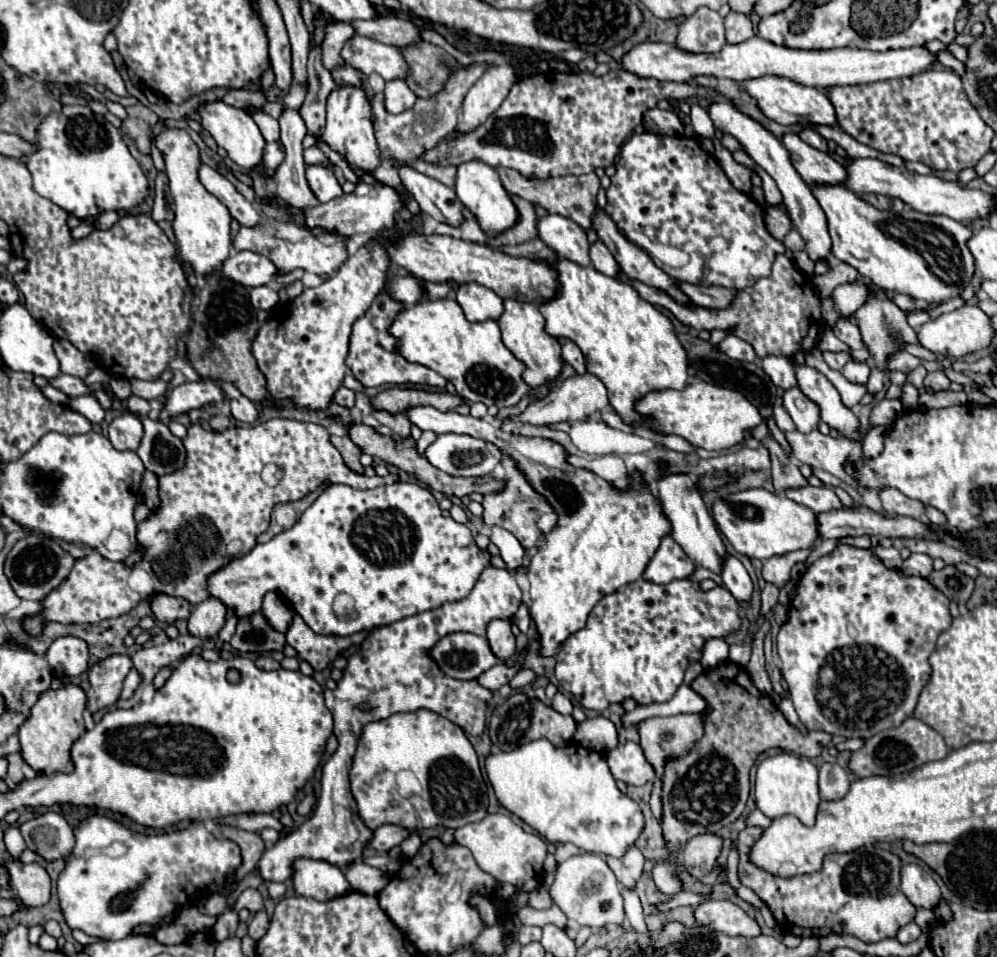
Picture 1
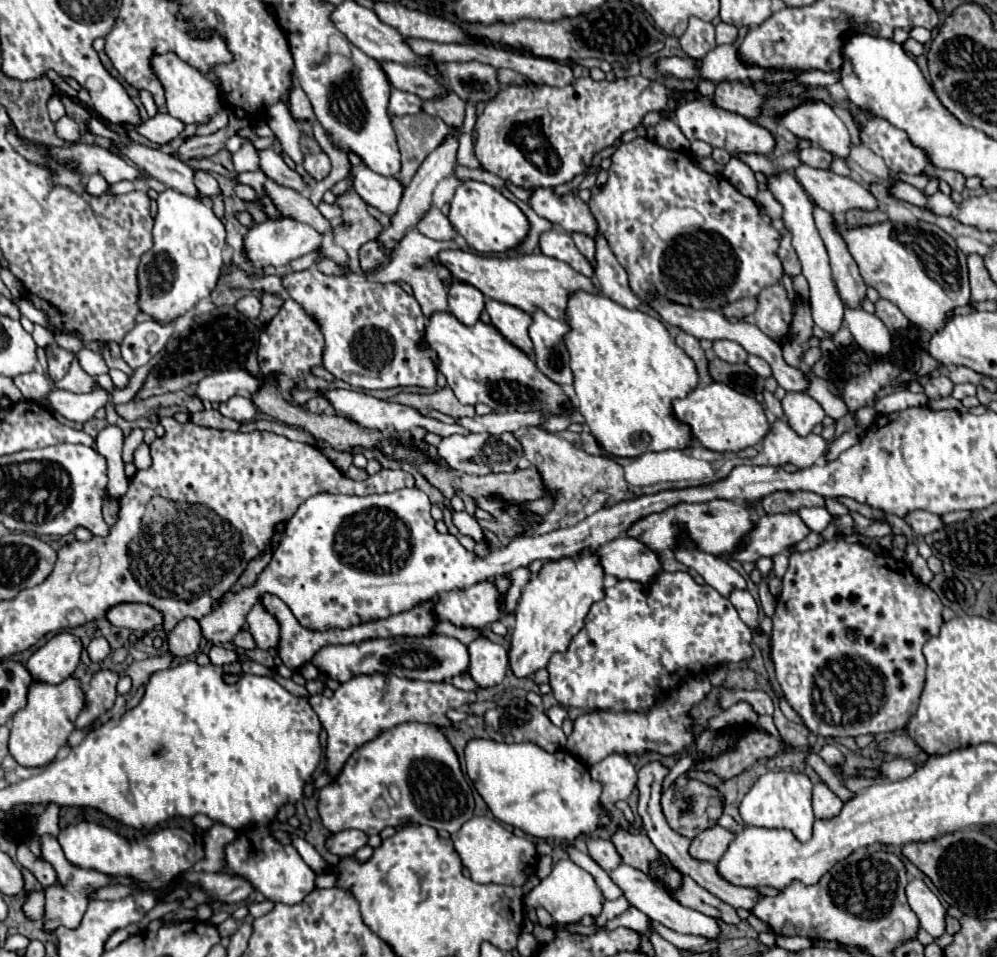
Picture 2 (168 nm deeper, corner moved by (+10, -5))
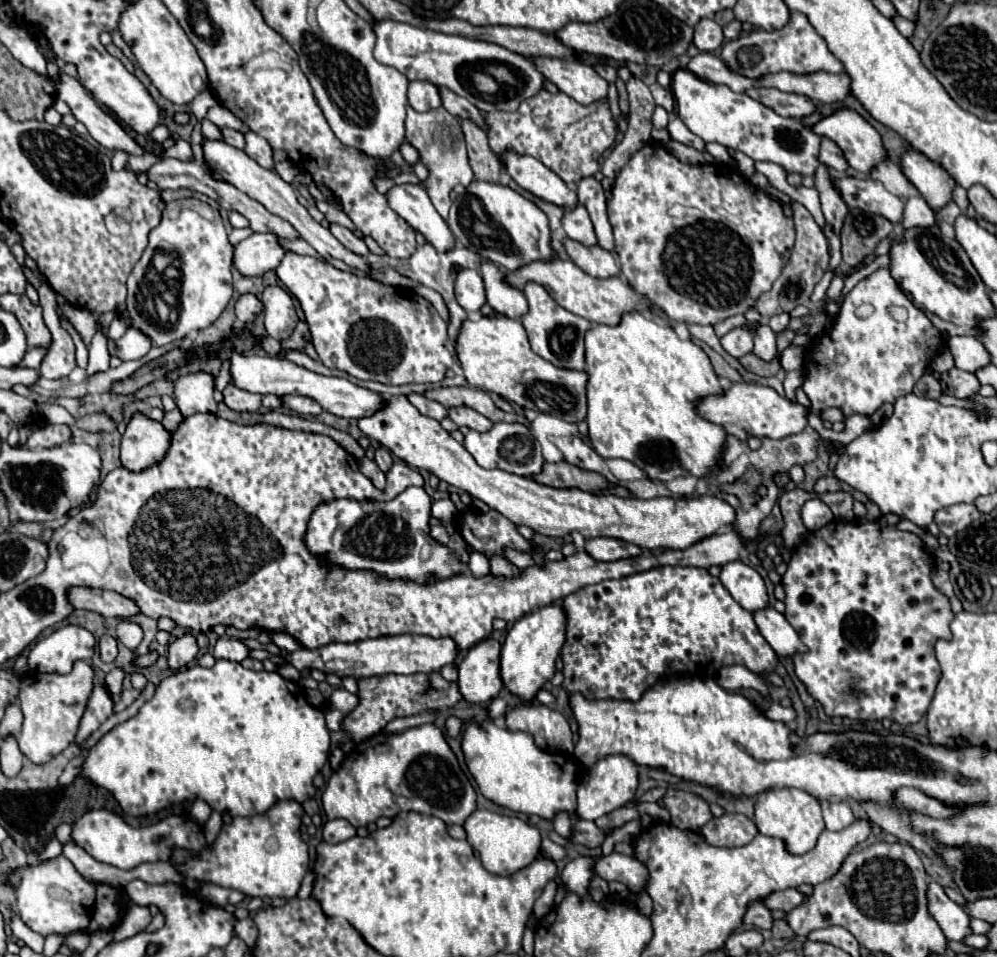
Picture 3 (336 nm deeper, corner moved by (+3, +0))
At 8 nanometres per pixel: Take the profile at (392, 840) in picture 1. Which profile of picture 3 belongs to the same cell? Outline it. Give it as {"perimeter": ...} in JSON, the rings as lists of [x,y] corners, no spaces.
{"perimeter":[[[335,819],[335,821],[327,821],[323,827],[323,841],[325,843],[343,843],[351,837],[355,837],[357,831],[349,821],[343,819]]]}

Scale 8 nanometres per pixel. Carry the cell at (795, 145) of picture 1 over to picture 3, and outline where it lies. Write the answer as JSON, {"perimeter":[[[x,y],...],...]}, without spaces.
{"perimeter":[[[833,177],[837,191],[849,209],[863,209],[867,213],[879,213],[891,223],[903,219],[903,203],[897,195],[889,193],[883,183],[875,179],[857,179],[857,177]]]}

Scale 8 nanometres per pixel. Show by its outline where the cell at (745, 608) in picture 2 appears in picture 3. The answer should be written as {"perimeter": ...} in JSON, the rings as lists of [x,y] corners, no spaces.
{"perimeter":[[[771,607],[759,609],[753,613],[753,619],[755,619],[761,635],[777,651],[777,655],[789,655],[791,657],[797,651],[805,651],[805,645],[801,643],[797,631],[775,609],[771,609]]]}

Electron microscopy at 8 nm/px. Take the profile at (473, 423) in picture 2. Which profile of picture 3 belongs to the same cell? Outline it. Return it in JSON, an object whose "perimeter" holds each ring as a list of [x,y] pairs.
{"perimeter":[[[451,407],[451,409],[449,409],[449,417],[451,417],[459,427],[465,425],[465,427],[475,429],[475,431],[479,431],[479,433],[485,433],[485,431],[489,431],[489,429],[493,427],[493,421],[491,421],[491,419],[483,417],[481,413],[473,411],[473,409],[467,409],[467,407]]]}

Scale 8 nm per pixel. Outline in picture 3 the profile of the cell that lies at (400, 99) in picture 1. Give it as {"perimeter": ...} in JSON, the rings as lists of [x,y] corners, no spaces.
{"perimeter":[[[411,81],[409,83],[409,93],[407,93],[409,105],[415,111],[429,111],[441,107],[441,97],[439,91],[433,83],[429,81]]]}

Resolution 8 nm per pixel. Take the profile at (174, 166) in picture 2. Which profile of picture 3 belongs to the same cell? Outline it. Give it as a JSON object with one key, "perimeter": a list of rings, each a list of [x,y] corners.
{"perimeter":[[[61,73],[61,79],[59,83],[55,83],[55,87],[57,87],[57,99],[65,101],[71,107],[75,119],[89,129],[89,135],[99,145],[113,151],[125,151],[129,155],[145,153],[145,149],[131,135],[127,135],[123,127],[109,113],[105,113],[93,101],[93,97],[85,91],[85,87],[77,79]]]}

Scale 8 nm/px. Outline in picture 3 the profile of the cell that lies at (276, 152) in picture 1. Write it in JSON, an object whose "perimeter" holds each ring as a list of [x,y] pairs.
{"perimeter":[[[221,129],[221,133],[225,137],[225,143],[229,143],[229,145],[233,145],[237,149],[245,149],[245,137],[243,137],[243,133],[233,131],[233,129]]]}

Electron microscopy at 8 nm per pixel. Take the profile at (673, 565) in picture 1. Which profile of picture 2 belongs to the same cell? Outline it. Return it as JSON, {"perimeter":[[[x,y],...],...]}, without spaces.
{"perimeter":[[[616,538],[600,546],[600,566],[604,566],[604,574],[616,576],[618,580],[634,580],[634,582],[650,582],[662,570],[658,554],[646,548],[636,538]]]}

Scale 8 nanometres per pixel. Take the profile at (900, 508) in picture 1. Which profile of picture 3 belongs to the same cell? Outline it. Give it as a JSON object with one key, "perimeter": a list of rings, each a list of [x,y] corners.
{"perimeter":[[[951,505],[945,509],[939,509],[935,513],[935,523],[939,531],[945,537],[953,537],[955,533],[963,531],[973,519],[977,519],[981,513],[975,509],[975,505]]]}

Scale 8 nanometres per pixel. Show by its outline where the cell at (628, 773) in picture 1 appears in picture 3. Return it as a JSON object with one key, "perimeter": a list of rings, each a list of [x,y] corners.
{"perimeter":[[[609,755],[597,761],[591,769],[587,779],[577,789],[577,815],[581,819],[599,819],[601,815],[611,813],[617,807],[627,805],[635,797],[637,789],[637,765],[627,755]]]}

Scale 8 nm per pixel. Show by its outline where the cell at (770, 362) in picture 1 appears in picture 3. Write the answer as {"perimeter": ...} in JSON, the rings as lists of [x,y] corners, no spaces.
{"perimeter":[[[761,325],[759,333],[755,335],[755,349],[753,353],[763,361],[773,361],[777,357],[777,339],[769,325]]]}

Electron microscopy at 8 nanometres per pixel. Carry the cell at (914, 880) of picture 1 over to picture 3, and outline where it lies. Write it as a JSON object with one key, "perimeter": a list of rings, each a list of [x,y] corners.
{"perimeter":[[[929,881],[927,907],[929,907],[931,917],[939,923],[939,927],[947,939],[961,941],[965,935],[971,933],[969,915],[945,895],[943,887],[937,881]]]}

